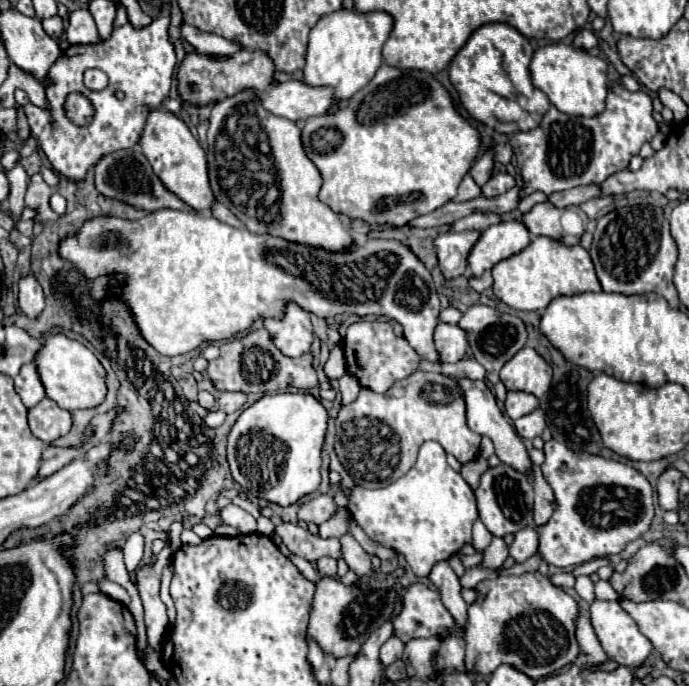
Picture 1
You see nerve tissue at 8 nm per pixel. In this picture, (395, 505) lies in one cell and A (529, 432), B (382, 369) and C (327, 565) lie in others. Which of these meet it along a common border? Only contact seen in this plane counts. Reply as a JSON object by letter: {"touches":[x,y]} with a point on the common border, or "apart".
{"A":"apart","B":"apart","C":"apart"}

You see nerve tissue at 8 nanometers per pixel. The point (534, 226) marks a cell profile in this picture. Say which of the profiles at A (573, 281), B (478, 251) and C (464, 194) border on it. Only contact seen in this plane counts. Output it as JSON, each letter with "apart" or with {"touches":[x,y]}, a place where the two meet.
{"A":{"touches":[555,238]},"B":{"touches":[526,227]},"C":"apart"}

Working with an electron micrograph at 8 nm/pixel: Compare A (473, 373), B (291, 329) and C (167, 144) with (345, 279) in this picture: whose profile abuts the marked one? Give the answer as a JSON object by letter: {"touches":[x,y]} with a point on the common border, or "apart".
{"A":{"touches":[429,360]},"B":{"touches":[285,311]},"C":{"touches":[198,212]}}

